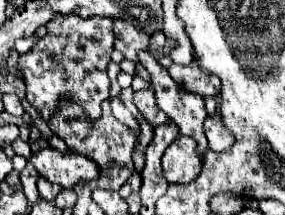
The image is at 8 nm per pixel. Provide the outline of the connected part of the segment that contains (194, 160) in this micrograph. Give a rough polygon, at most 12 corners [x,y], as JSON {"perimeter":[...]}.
{"perimeter":[[178,136],[162,156],[164,176],[188,184],[202,170],[196,140]]}

